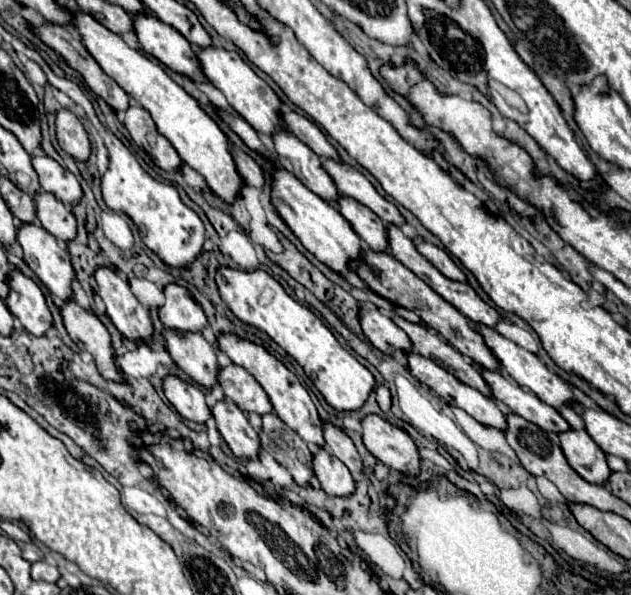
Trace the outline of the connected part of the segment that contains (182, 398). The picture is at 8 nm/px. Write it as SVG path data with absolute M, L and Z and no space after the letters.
M169 374L163 380L163 392L165 392L167 400L175 406L175 410L185 420L205 422L211 416L211 412L205 404L205 396L199 390L199 386L193 386L189 382L185 382L183 378Z

